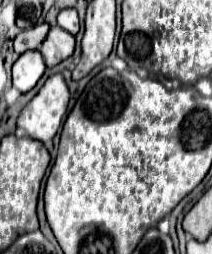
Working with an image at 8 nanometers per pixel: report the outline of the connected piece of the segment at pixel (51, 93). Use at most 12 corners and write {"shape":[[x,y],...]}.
{"shape":[[51,75],[17,127],[49,143],[67,113],[69,89]]}

